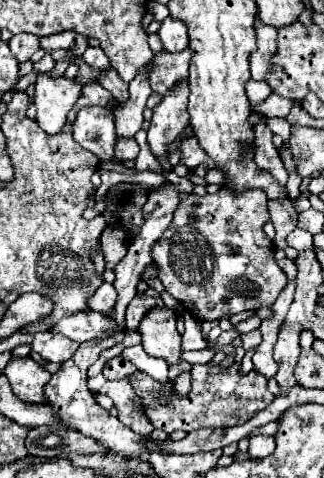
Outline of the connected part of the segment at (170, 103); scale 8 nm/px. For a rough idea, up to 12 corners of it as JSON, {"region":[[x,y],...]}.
{"region":[[178,83],[154,107],[152,153],[170,171],[168,145],[188,127],[186,89]]}

